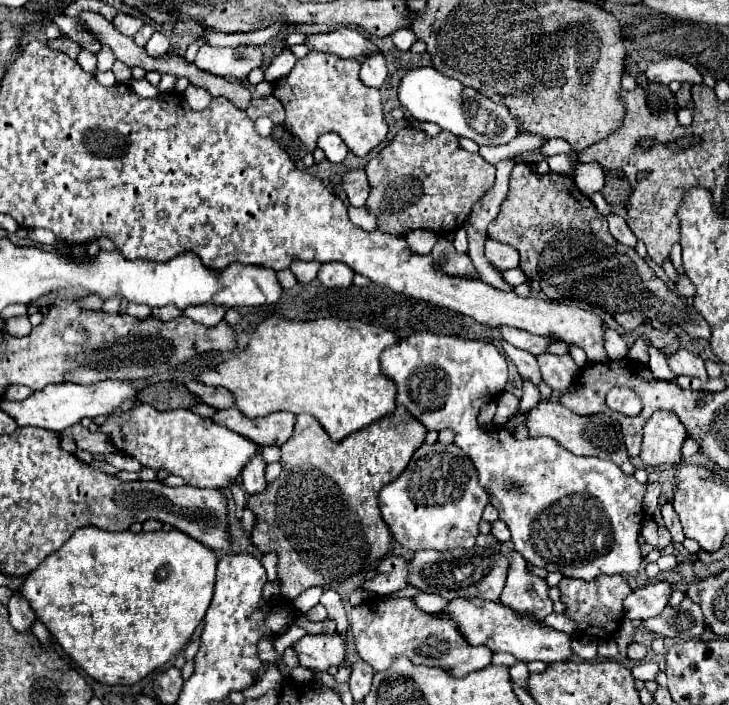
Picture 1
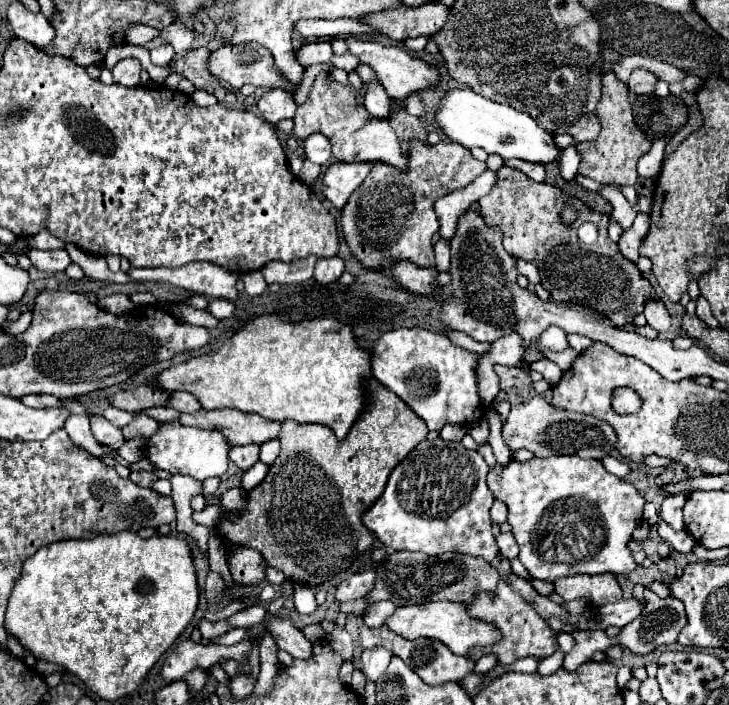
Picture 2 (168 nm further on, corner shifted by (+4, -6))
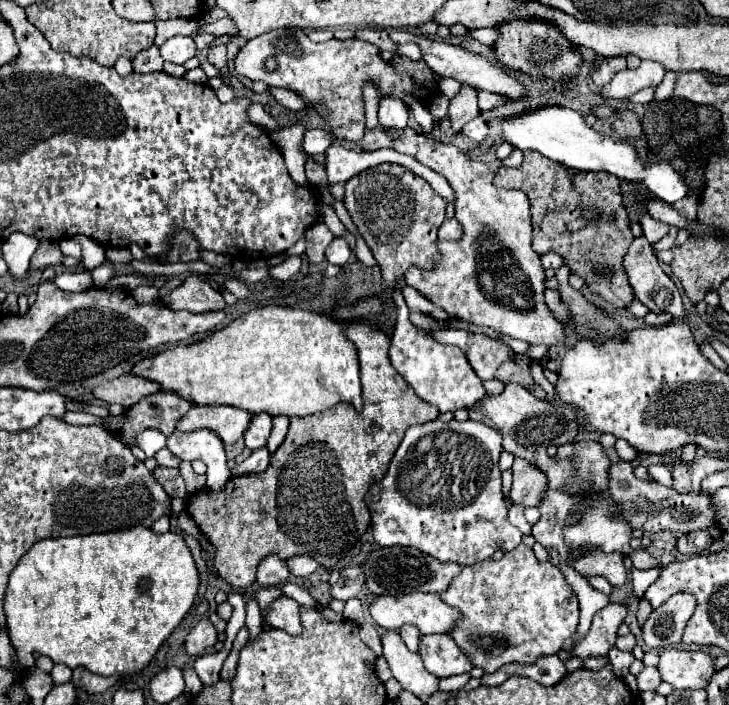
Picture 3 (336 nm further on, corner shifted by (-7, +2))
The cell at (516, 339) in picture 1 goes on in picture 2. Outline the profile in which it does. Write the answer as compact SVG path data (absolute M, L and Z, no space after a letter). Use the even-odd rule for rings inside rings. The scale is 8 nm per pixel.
M516 332L498 338L490 352L480 356L480 366L478 366L478 388L480 388L480 398L482 404L488 406L494 396L498 394L498 384L490 384L496 382L496 374L492 370L494 364L502 364L502 366L520 366L522 364L522 356L524 356L526 348L524 348L524 340L520 340L520 336L516 336Z

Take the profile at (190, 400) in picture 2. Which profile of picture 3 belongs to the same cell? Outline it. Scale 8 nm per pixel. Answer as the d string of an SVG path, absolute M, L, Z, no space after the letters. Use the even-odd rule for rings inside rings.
M155 392L139 400L135 406L127 408L121 416L111 416L109 424L103 428L115 434L123 444L135 444L135 436L147 428L157 428L163 434L175 432L177 420L185 416L191 402L179 398L173 392Z

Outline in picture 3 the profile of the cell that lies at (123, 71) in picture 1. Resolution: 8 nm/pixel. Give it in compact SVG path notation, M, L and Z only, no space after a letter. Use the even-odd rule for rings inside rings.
M153 46L153 48L147 48L143 52L139 52L133 60L133 70L139 72L139 74L149 74L149 72L159 72L163 70L163 58L159 54L159 48Z

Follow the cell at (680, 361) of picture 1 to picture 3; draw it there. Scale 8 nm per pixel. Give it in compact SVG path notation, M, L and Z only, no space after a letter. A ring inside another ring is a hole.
M635 238L633 244L629 246L629 252L623 260L623 268L627 272L627 278L629 278L629 284L635 292L635 298L645 304L651 312L659 314L659 312L669 312L673 314L675 318L683 318L685 316L685 310L683 310L683 302L681 302L681 294L675 286L675 282L663 272L663 268L659 266L655 254L651 252L651 246L647 242L647 238Z

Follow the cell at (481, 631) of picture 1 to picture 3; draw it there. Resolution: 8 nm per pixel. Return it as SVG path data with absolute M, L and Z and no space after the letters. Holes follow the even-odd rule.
M423 592L401 594L401 596L379 596L369 604L369 614L375 620L375 624L379 624L385 630L399 630L403 624L413 624L423 634L449 632L453 628L455 620L461 618L459 610L441 602L441 598L437 594L423 594Z

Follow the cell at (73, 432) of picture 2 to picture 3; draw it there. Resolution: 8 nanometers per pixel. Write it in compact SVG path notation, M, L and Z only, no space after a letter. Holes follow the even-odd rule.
M143 430L137 434L137 446L147 454L147 458L155 456L161 448L165 448L165 436L159 430Z

